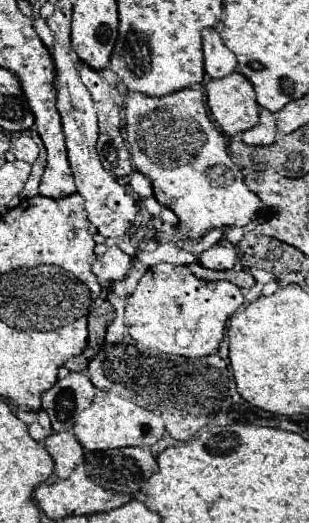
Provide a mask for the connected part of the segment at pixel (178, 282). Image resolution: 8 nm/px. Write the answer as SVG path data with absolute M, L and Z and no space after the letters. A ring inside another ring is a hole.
M157 264L143 272L135 292L125 304L123 322L129 326L129 334L151 350L201 358L217 348L225 318L241 304L243 294L229 280L205 282L195 278L185 266Z

